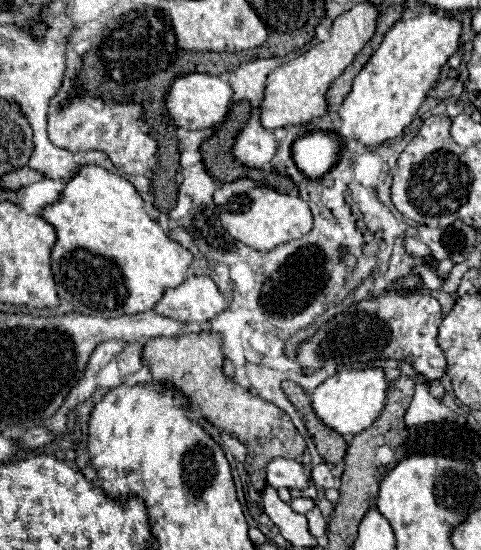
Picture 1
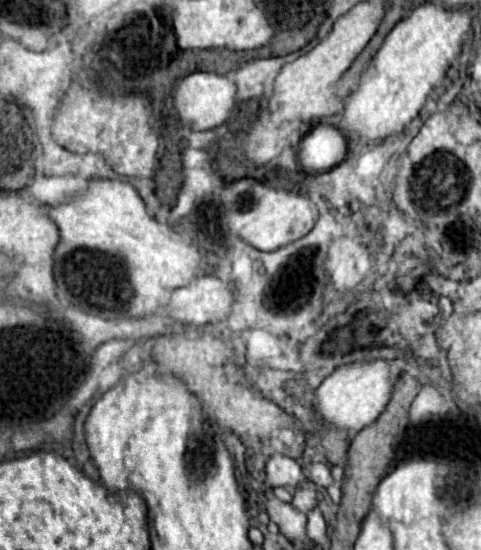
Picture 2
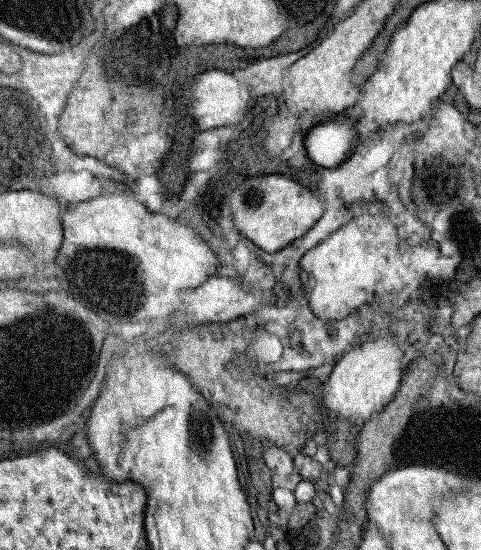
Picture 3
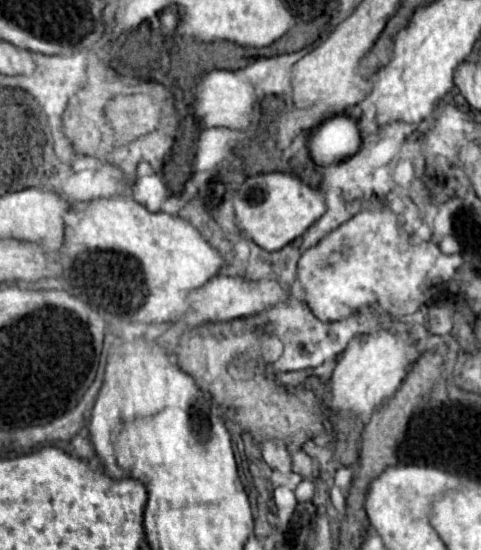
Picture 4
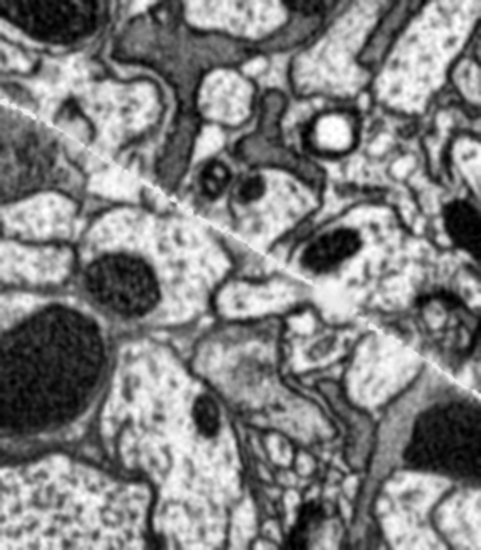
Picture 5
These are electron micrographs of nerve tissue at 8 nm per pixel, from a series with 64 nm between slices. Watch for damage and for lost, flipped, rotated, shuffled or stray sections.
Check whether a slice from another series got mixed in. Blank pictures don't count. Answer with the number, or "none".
none

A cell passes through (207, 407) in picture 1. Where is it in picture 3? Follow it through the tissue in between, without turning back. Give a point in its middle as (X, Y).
(219, 360)

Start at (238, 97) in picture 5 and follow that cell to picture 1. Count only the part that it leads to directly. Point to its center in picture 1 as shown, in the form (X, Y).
(196, 102)

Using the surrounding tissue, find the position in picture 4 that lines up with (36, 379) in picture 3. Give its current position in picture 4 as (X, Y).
(36, 379)

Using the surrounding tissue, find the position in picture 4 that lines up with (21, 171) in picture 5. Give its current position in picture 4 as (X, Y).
(14, 167)

